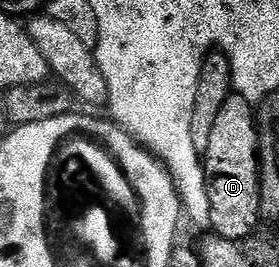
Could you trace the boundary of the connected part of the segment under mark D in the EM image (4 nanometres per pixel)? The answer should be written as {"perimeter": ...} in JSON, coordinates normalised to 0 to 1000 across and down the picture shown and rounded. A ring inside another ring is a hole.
{"perimeter":[[[849,352],[810,371],[760,472],[760,506],[746,513],[731,625],[763,880],[842,906],[889,895],[914,854],[928,850],[939,801],[925,678],[925,468],[918,404],[900,378]]]}

